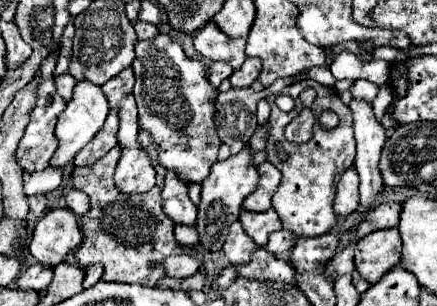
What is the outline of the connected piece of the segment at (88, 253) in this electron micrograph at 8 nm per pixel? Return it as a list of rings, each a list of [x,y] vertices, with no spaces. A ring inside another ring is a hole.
[[[147,132],[139,136],[141,146],[151,156],[153,168],[157,172],[157,184],[147,194],[123,194],[115,188],[113,172],[121,156],[121,148],[111,148],[107,156],[97,160],[93,166],[75,168],[73,170],[73,186],[83,190],[91,198],[91,212],[81,218],[83,244],[75,252],[77,262],[87,268],[89,264],[101,262],[105,266],[103,280],[111,282],[127,282],[127,284],[143,284],[151,288],[175,288],[175,290],[203,290],[205,286],[205,270],[201,268],[201,276],[193,276],[187,280],[173,280],[163,270],[163,258],[171,254],[189,254],[191,248],[183,248],[173,236],[173,220],[165,216],[161,208],[161,188],[165,178],[165,168],[157,160],[157,146],[149,138]]]

